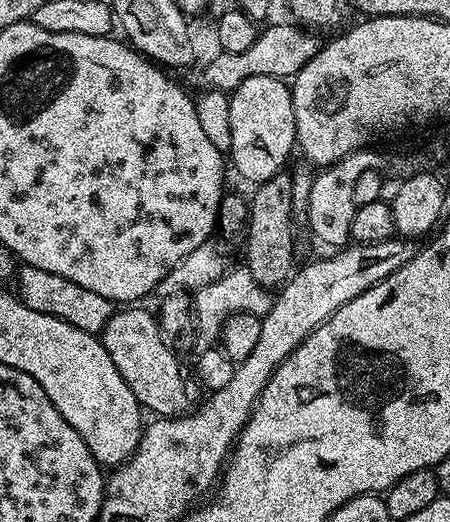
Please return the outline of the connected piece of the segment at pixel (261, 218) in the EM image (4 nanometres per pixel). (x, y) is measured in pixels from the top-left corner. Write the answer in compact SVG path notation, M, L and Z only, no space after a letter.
M289 172L277 173L261 182L253 197L248 201L248 215L245 224L246 261L244 267L259 286L276 289L289 280L294 266L294 224L291 215L291 177Z

